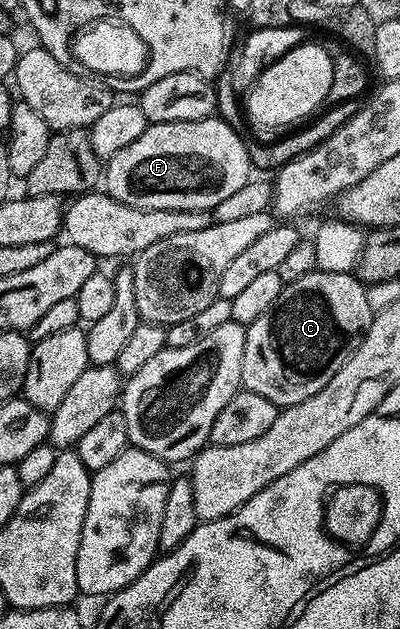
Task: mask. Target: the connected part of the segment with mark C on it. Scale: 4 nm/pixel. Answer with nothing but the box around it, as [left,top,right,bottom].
[242,270,372,409]

